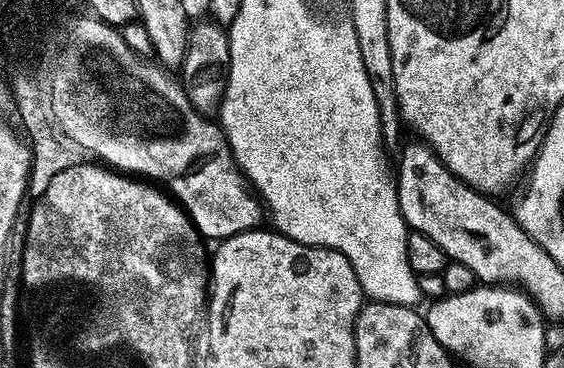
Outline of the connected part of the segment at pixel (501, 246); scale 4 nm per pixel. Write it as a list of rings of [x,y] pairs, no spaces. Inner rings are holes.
[[[407,142],[400,151],[402,164],[396,167],[396,186],[400,209],[411,232],[428,237],[444,249],[447,260],[467,267],[472,274],[484,275],[485,282],[493,282],[495,273],[506,269],[505,263],[514,257],[526,257],[530,251],[540,255],[542,246],[532,237],[509,210],[483,192],[475,191],[457,179],[442,163],[435,151],[424,142]]]

